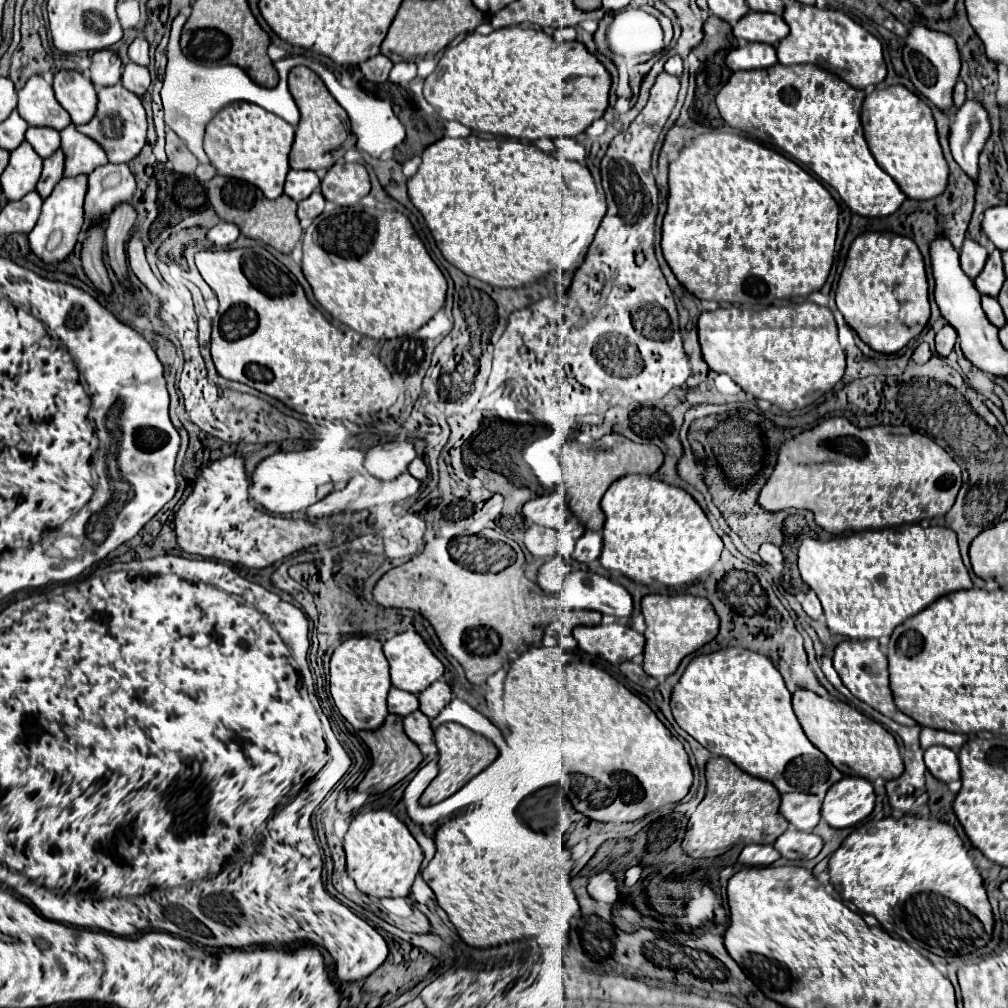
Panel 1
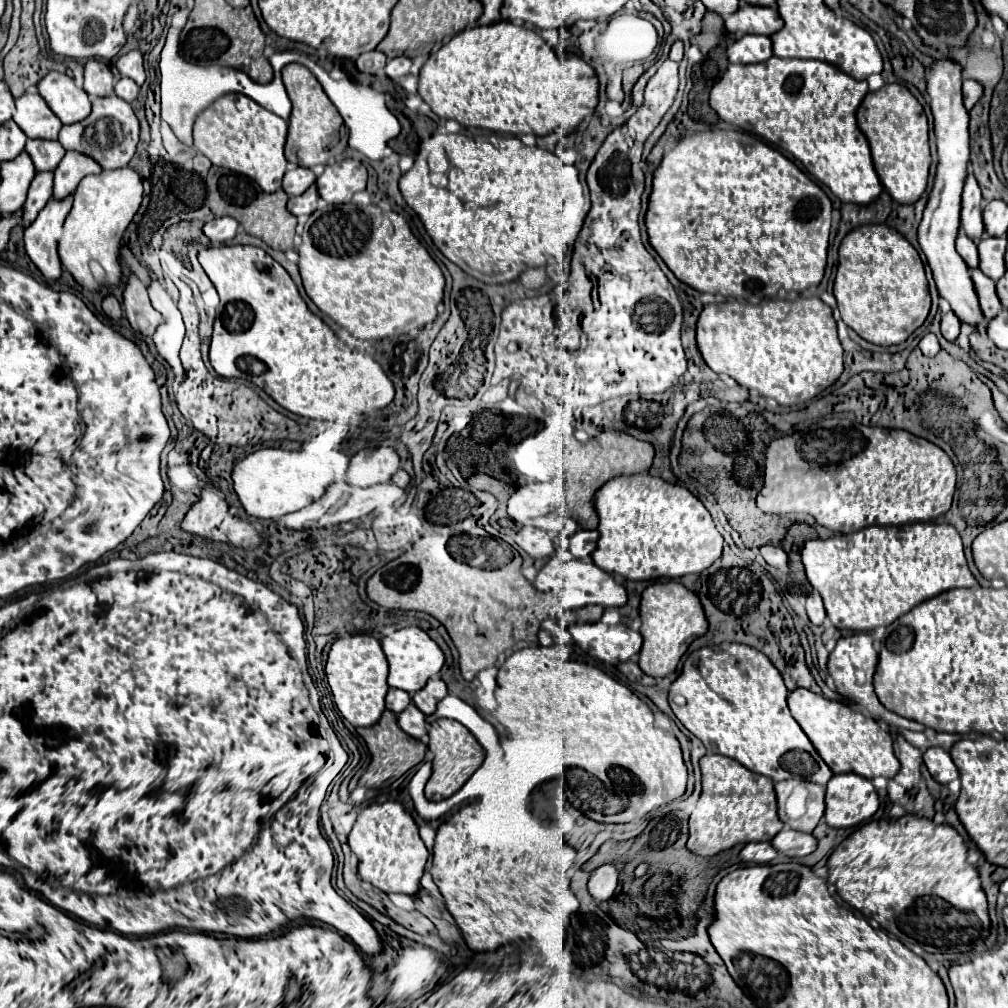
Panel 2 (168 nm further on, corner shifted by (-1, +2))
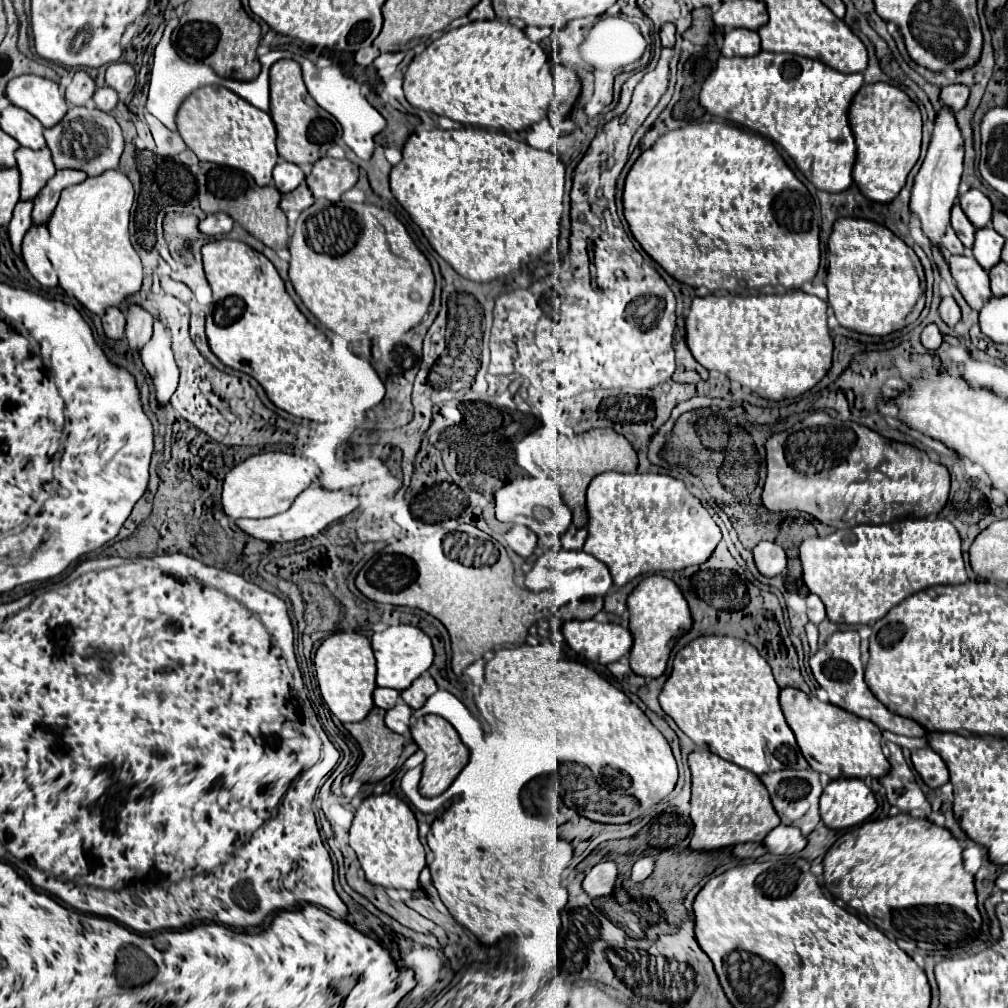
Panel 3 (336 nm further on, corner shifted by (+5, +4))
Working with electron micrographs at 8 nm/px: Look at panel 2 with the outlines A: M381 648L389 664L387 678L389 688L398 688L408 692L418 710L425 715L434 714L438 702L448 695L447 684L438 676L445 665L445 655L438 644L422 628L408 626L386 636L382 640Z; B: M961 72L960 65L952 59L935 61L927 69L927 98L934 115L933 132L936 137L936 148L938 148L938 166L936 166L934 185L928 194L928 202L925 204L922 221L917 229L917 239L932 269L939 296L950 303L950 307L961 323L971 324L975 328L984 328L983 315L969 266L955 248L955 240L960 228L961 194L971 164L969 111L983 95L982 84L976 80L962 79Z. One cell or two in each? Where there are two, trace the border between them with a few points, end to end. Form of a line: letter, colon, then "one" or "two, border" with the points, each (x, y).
A: two, border (437, 676), (434, 674), (411, 695)
B: two, border (963, 79), (960, 87), (962, 103), (968, 111)

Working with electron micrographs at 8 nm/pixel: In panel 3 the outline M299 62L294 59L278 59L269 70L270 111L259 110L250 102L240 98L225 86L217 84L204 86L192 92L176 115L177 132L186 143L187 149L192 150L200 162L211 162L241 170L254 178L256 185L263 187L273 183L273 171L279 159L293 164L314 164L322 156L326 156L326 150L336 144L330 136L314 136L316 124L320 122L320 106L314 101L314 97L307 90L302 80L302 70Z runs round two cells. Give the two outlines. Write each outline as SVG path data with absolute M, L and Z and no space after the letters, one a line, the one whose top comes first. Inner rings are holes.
M278 59L269 70L270 116L276 128L276 149L279 157L293 164L314 164L326 150L336 144L330 136L314 136L320 122L320 106L307 90L302 80L299 62L294 59Z
M204 86L192 92L176 115L177 132L200 162L211 162L241 170L263 187L273 183L273 171L279 162L276 128L270 113L259 110L225 86Z

